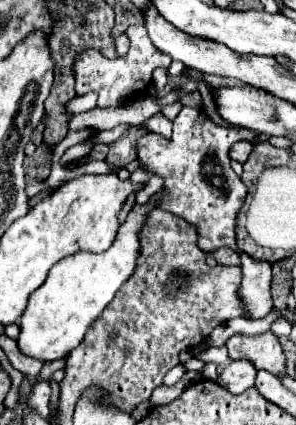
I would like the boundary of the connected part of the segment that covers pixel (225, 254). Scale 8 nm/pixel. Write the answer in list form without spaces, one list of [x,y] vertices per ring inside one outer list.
[[[218,248],[214,252],[214,258],[222,266],[238,266],[240,264],[240,254],[236,250],[230,250],[230,248]]]

